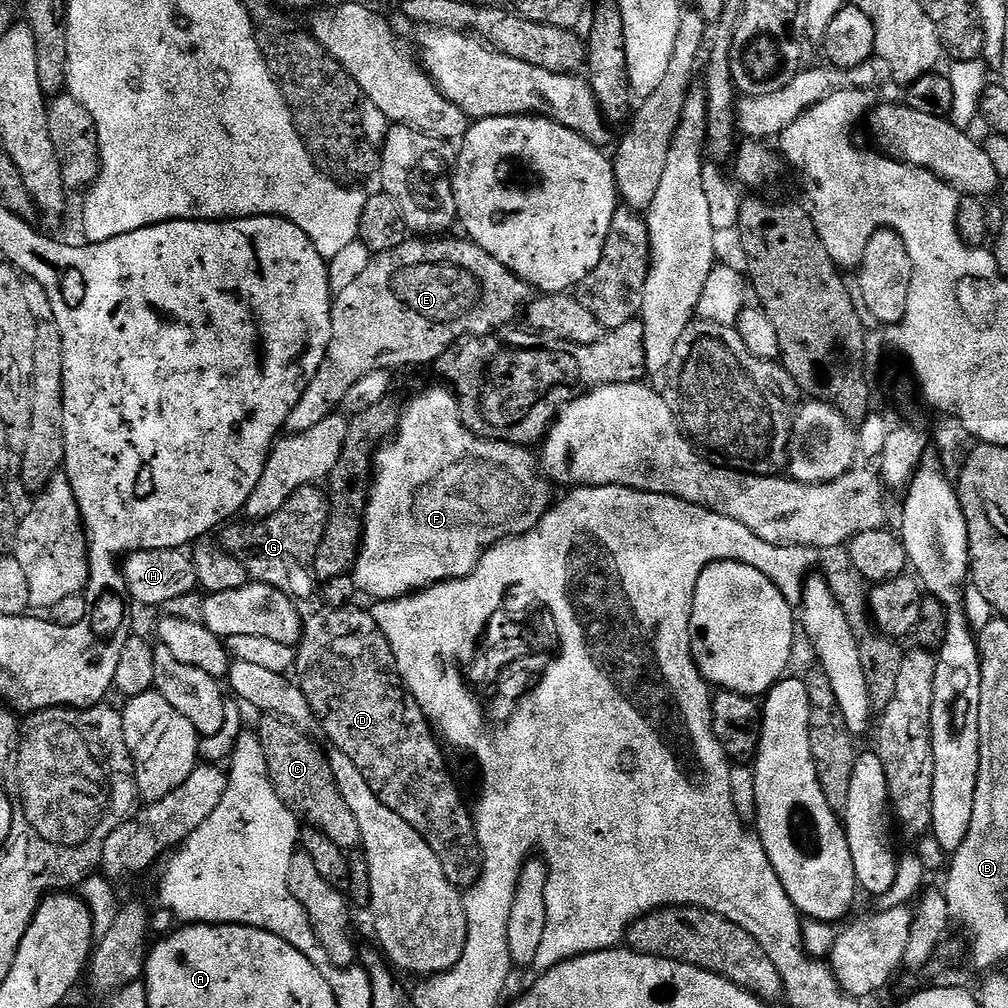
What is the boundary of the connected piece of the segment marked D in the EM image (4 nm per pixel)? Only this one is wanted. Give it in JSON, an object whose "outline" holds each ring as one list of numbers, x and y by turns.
{"outline":[[320,598,298,600,295,606,302,631,296,648,294,676,302,694,306,694,306,702,310,702,312,713,316,715,319,731,328,735,335,751,346,754,346,758,354,762,376,797,394,810,402,822,414,826,414,830,422,834,426,846,430,846,438,862,442,862,442,874,446,874,448,881,461,890,468,889,479,878,481,871,474,816,470,808,464,805,448,773,448,764,440,749,441,741,433,725,421,710,420,703,408,695,395,669,396,659,390,650,390,642,374,622,371,611,363,612,353,606,329,608]]}

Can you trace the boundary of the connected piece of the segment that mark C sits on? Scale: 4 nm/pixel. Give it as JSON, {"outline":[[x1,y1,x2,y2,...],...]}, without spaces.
{"outline":[[264,718,261,721,261,724,258,725,260,741,262,750,266,754,268,777,278,798,282,798,284,805,307,827,317,828,322,834,326,834,326,838,330,838,330,842,334,842,334,846,345,850,355,849,360,844,358,824,354,822,354,814,350,814,350,806,346,806,346,802,334,782,334,774,328,765,327,755,323,751,320,753,319,746,311,740,313,737,309,733,300,731,293,724,288,724,279,718]]}

